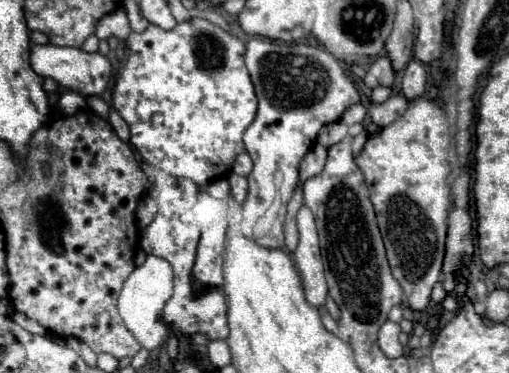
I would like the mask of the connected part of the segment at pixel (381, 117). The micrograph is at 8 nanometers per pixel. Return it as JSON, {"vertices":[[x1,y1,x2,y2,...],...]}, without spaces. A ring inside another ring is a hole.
{"vertices":[[392,95,386,103,380,105,368,105,368,113,372,117,372,123,378,127,386,127,390,123,394,123,404,111,406,111,406,97,404,95]]}

